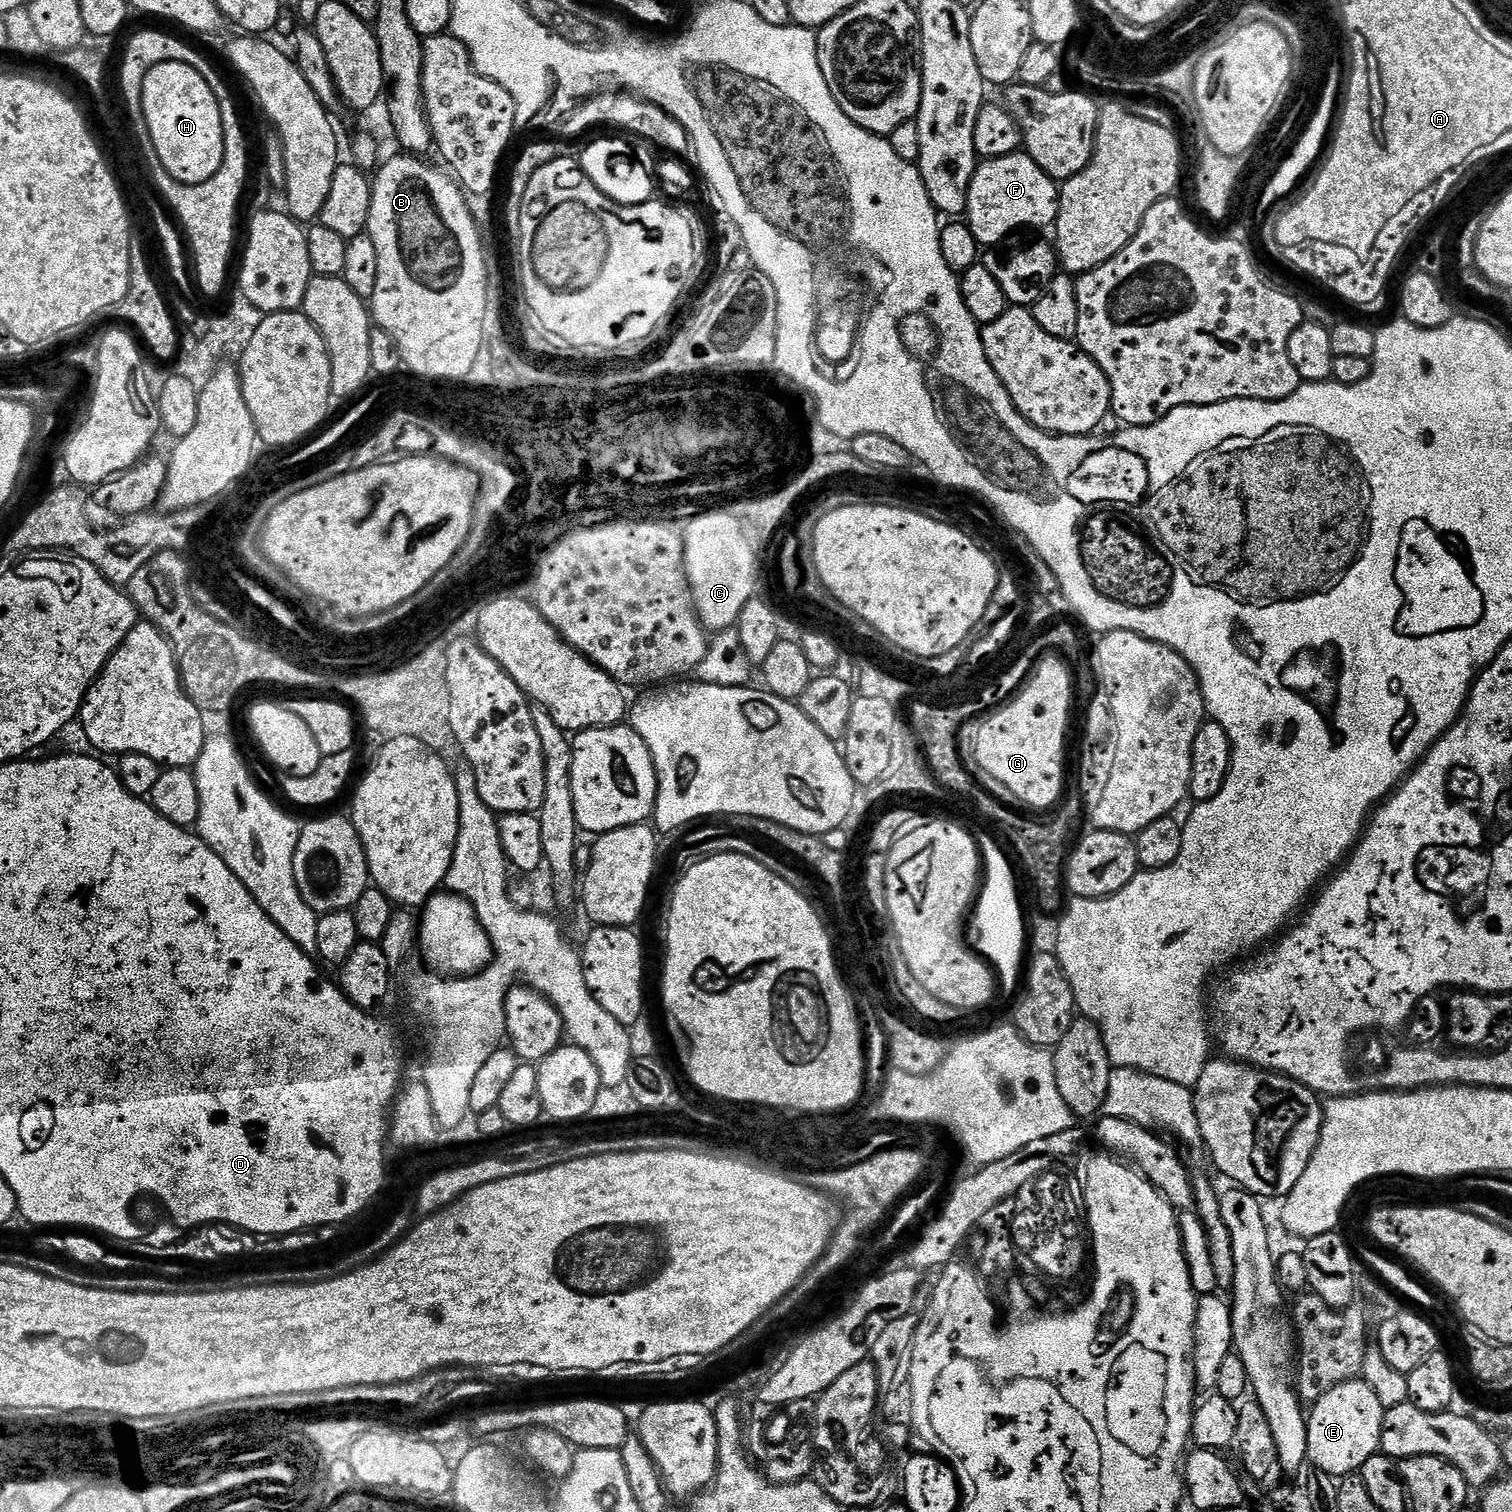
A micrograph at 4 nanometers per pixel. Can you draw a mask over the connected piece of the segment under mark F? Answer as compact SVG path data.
M1023 151L1010 156L977 163L968 187L966 223L982 246L996 244L1019 228L1051 229L1058 218L1060 189L1053 180Z

